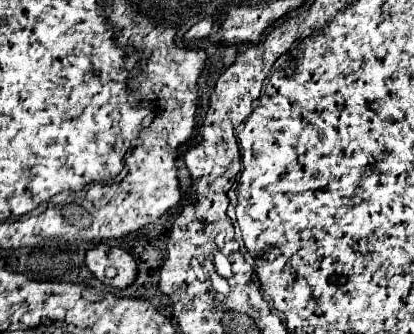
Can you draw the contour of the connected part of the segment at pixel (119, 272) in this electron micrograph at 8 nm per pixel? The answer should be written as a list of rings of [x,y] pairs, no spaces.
[[[105,242],[85,252],[85,264],[101,282],[115,288],[127,288],[137,274],[137,264],[131,254]]]

